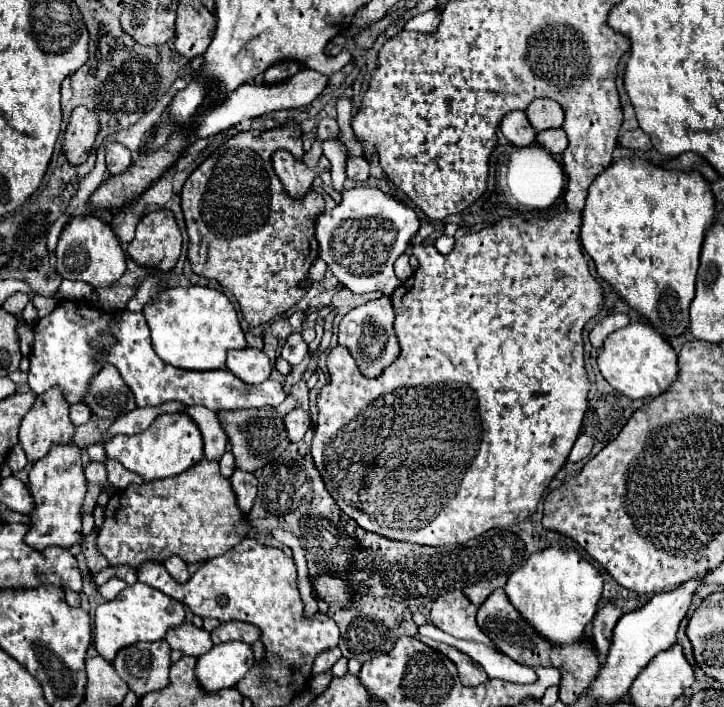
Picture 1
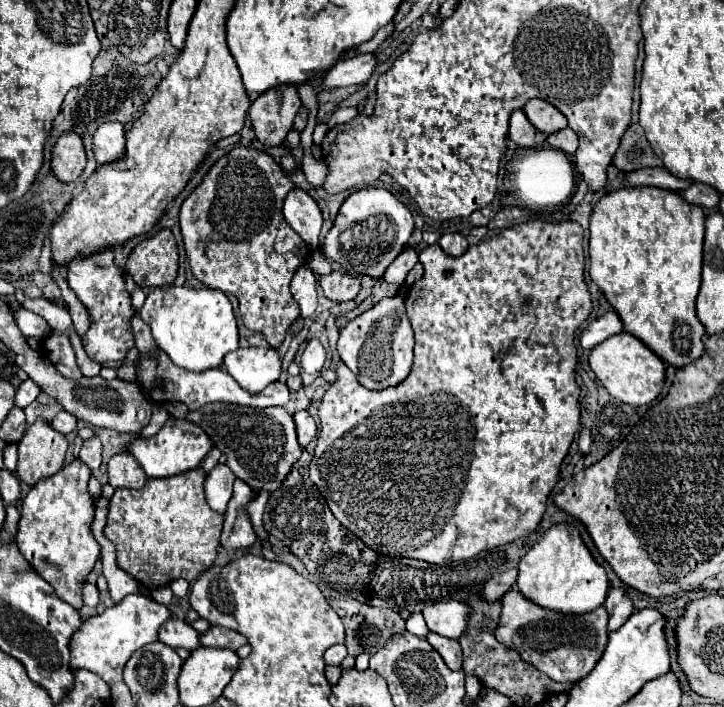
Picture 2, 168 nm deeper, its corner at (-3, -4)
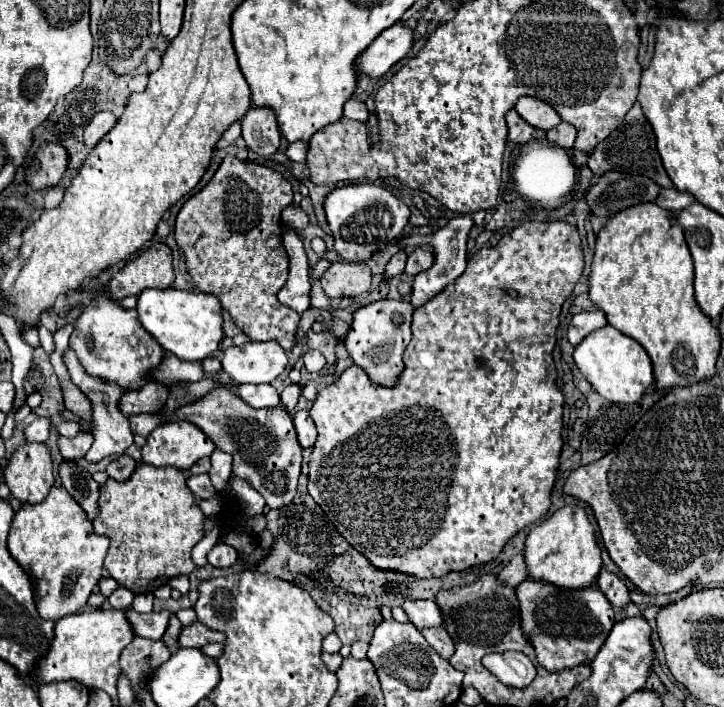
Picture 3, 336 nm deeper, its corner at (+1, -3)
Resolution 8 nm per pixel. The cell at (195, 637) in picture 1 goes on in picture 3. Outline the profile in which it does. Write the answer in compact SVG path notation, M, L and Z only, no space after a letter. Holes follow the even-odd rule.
M128 610L128 620L132 622L136 636L144 636L150 640L160 640L164 636L170 616L172 616L170 610L148 612L148 614L138 614L136 610Z

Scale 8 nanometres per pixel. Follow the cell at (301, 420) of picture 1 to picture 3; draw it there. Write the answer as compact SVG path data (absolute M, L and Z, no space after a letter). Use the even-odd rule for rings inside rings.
M298 410L294 414L294 426L296 426L296 432L298 432L298 442L302 448L312 448L314 442L316 442L316 428L314 428L314 422L310 418L310 412L308 410Z

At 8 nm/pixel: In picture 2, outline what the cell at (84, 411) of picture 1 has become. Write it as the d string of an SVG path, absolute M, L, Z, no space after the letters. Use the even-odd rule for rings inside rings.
M60 411L60 413L50 421L50 425L52 425L56 431L60 431L62 435L66 435L66 433L70 433L70 431L76 429L76 417L70 415L70 413L66 413L66 411Z

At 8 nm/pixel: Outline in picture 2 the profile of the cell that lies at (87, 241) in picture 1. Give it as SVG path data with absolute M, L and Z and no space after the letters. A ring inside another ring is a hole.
M106 249L92 257L78 257L68 265L68 285L76 297L86 305L90 315L90 329L82 337L88 357L96 363L102 361L122 361L126 353L134 347L134 335L130 321L134 309L130 303L130 293L126 291L122 271L114 265L112 249Z

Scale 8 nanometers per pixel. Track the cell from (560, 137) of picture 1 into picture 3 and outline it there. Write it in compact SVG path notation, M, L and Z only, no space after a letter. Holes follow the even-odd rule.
M560 122L556 128L548 130L546 132L546 140L554 146L560 146L564 150L570 150L572 144L574 144L574 138L576 138L576 128L566 124L566 122Z

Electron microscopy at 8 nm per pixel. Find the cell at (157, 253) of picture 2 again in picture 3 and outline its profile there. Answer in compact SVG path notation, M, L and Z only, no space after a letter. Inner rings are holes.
M156 242L128 262L108 282L108 290L114 300L122 300L124 296L138 296L146 288L170 288L172 284L172 250L166 244Z

